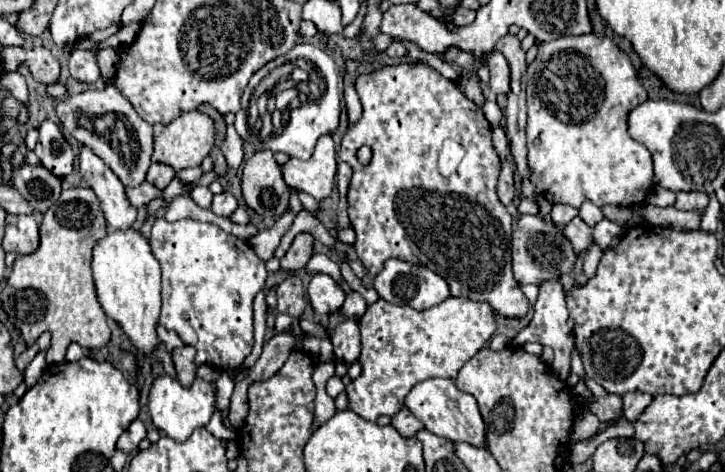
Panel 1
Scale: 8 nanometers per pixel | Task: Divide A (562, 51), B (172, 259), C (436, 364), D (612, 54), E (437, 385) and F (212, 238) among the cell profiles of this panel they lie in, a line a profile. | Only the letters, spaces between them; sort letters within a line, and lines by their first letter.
A D
B F
C
E

